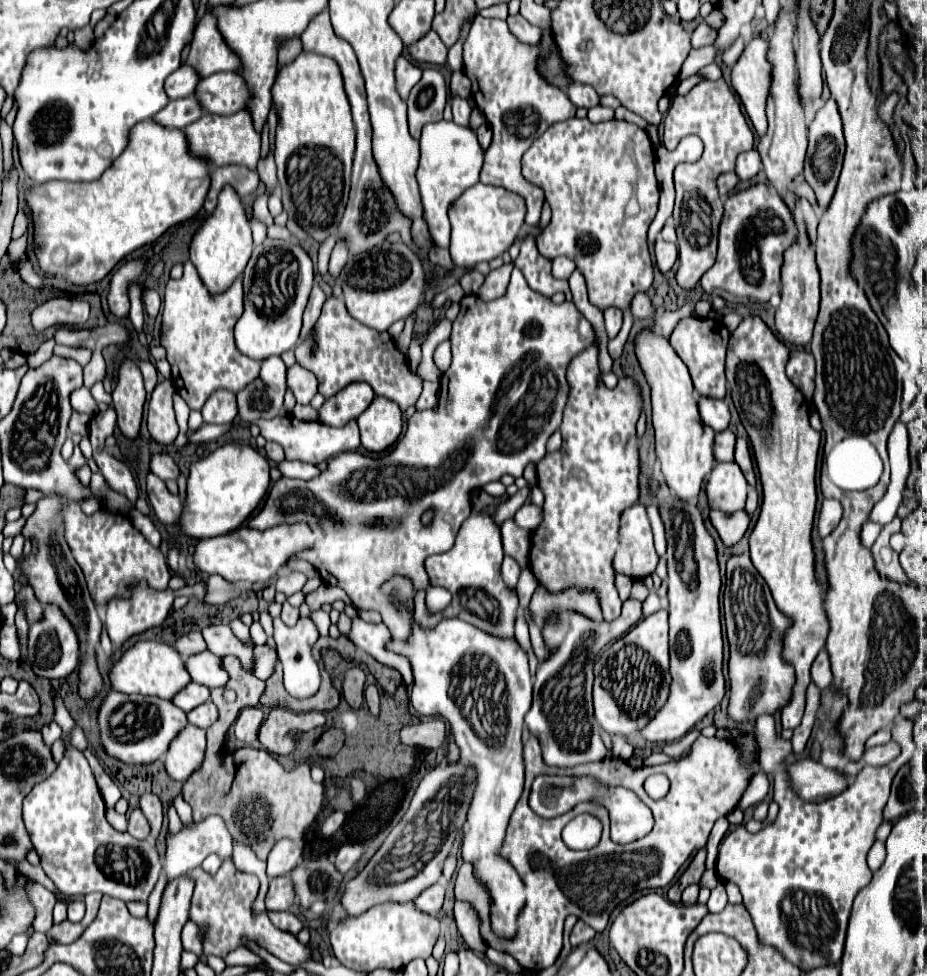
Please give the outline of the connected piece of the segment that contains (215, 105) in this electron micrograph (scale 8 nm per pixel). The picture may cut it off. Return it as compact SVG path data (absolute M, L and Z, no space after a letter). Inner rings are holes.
M217 72L199 80L195 88L195 98L199 100L203 112L231 116L245 108L249 90L235 72Z

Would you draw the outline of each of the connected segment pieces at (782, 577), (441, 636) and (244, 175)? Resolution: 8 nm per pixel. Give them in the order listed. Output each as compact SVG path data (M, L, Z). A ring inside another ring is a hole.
M745 316L737 330L731 334L725 374L735 410L739 412L739 418L749 434L763 486L761 512L749 536L751 562L771 588L779 610L793 618L793 626L785 634L783 656L795 666L797 684L793 688L791 702L781 710L783 728L793 730L803 718L805 692L811 684L809 668L819 650L825 646L829 624L823 610L823 588L817 584L815 578L815 560L811 546L811 528L817 502L815 470L821 434L809 426L809 406L805 402L805 396L785 376L787 360L787 346L777 340L767 324L759 316ZM757 382L763 382L767 386L773 408L769 412L765 412L767 406L757 404Z
M391 576L391 580L383 586L383 592L387 592L389 596L395 596L399 602L397 604L399 612L405 610L411 616L411 634L407 636L407 640L391 638L387 642L387 650L395 654L403 654L407 656L407 660L411 660L411 670L413 670L411 704L415 706L419 714L443 716L451 724L455 742L461 750L461 760L467 764L467 768L475 770L475 792L473 792L471 808L467 814L461 860L473 864L475 878L491 894L491 900L493 900L489 908L491 930L499 938L513 940L517 932L517 916L525 904L525 884L519 878L519 874L515 874L515 868L509 864L509 860L499 854L499 850L503 846L503 838L505 838L511 812L515 810L515 804L519 802L521 792L523 792L525 764L523 764L521 730L523 730L523 718L527 710L531 708L531 692L533 692L533 680L529 674L529 656L515 638L491 636L459 618L443 618L435 628L421 628L413 616L415 588L411 588L411 580L407 580L405 576Z
M219 166L211 170L211 188L207 192L207 200L203 204L203 210L207 214L213 212L217 204L217 194L223 190L223 184L231 184L241 196L251 194L259 184L257 170L249 170L245 166Z

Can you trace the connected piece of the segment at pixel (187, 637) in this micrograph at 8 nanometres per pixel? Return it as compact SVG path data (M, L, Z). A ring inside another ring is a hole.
M189 632L189 634L183 634L177 638L177 642L173 644L175 650L179 650L181 658L187 658L195 652L203 652L207 646L205 646L205 640L201 636L201 632Z

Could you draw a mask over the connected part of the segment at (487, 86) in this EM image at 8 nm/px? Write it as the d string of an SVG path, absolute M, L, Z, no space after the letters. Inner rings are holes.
M475 16L469 36L463 44L463 70L471 80L471 98L487 118L493 130L493 142L485 152L485 162L479 180L483 184L501 186L525 198L525 224L539 224L543 190L529 184L521 174L521 156L525 150L555 122L575 116L577 106L559 88L547 84L537 72L539 48L521 44L507 28L505 20Z

